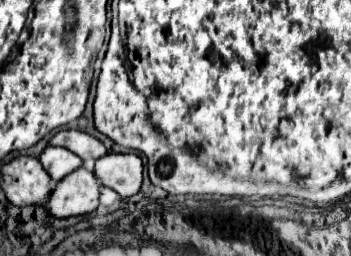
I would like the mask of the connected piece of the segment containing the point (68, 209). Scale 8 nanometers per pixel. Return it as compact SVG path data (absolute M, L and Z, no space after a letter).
M78 168L52 186L44 208L54 218L90 214L98 208L98 194L100 184L96 176L86 168Z

